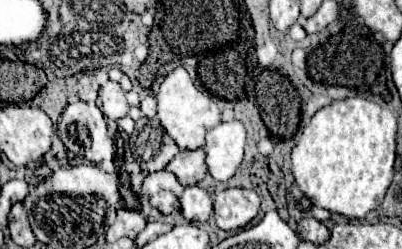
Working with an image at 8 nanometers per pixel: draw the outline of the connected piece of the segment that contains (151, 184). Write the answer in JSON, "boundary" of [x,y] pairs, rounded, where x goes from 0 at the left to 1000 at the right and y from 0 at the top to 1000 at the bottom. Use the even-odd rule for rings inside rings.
{"boundary":[[[386,687],[366,703],[356,727],[356,775],[371,791],[371,815],[405,863],[425,863],[450,839],[445,791],[455,775],[455,751],[420,687]]]}

